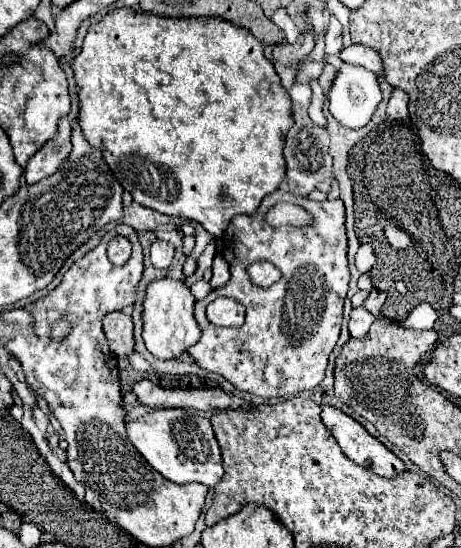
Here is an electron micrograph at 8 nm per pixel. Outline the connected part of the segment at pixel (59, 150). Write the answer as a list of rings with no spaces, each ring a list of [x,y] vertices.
[[[68,117],[60,119],[58,123],[58,133],[54,139],[50,139],[38,153],[36,157],[32,157],[24,169],[24,177],[28,185],[34,185],[36,181],[50,177],[52,173],[60,171],[60,165],[64,165],[64,161],[68,159],[68,153],[72,151],[72,143],[70,143],[70,121]]]

